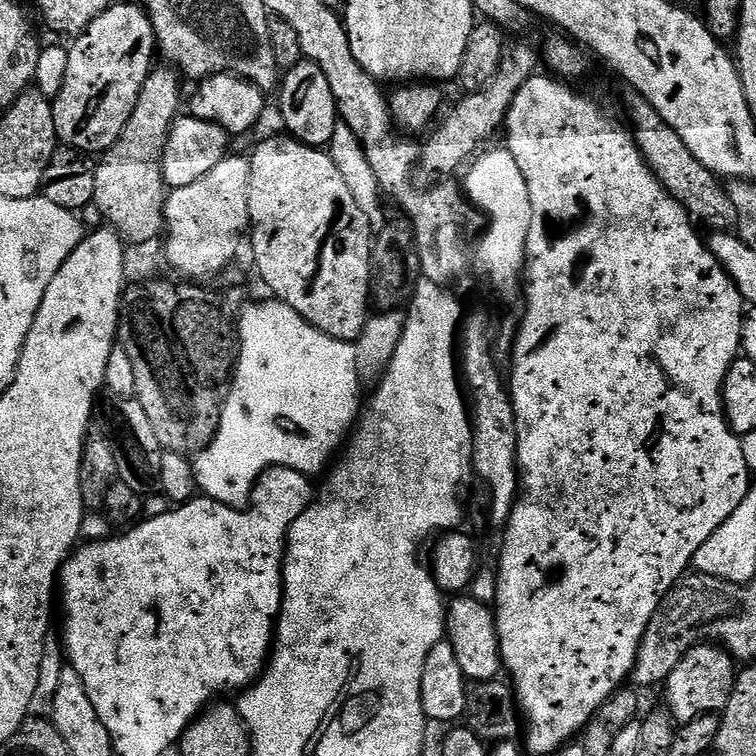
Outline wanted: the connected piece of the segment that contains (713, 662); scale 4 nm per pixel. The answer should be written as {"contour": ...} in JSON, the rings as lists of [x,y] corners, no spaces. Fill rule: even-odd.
{"contour":[[[708,642],[692,647],[665,680],[666,708],[669,715],[681,724],[708,712],[723,711],[733,692],[737,671],[735,659],[723,647]]]}

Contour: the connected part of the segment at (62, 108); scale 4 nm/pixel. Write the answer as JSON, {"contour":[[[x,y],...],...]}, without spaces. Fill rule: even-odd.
{"contour":[[[118,2],[98,14],[98,18],[94,18],[90,26],[79,33],[71,44],[67,49],[69,62],[66,63],[64,77],[55,89],[54,99],[51,101],[56,139],[63,147],[65,144],[80,152],[103,154],[110,146],[114,146],[114,142],[122,134],[135,103],[138,102],[139,91],[154,68],[152,55],[155,57],[158,52],[154,26],[139,3]]]}

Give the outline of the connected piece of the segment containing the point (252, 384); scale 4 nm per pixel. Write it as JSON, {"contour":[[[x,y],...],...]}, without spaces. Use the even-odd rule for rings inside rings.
{"contour":[[[280,300],[250,308],[244,316],[243,334],[244,358],[236,393],[224,404],[215,438],[195,457],[193,465],[199,491],[207,499],[237,510],[251,503],[252,490],[267,468],[294,469],[307,476],[323,473],[329,467],[328,460],[335,454],[336,447],[345,443],[362,412],[362,383],[355,369],[355,350],[351,343],[319,332]]]}

